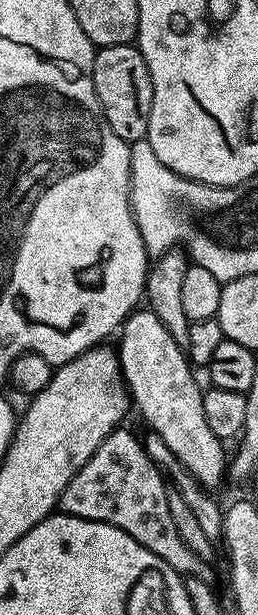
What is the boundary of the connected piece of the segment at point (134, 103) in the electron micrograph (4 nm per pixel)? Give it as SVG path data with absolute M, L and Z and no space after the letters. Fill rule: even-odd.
M137 45L104 46L95 53L94 91L112 132L120 140L133 144L145 139L154 89L148 64Z

